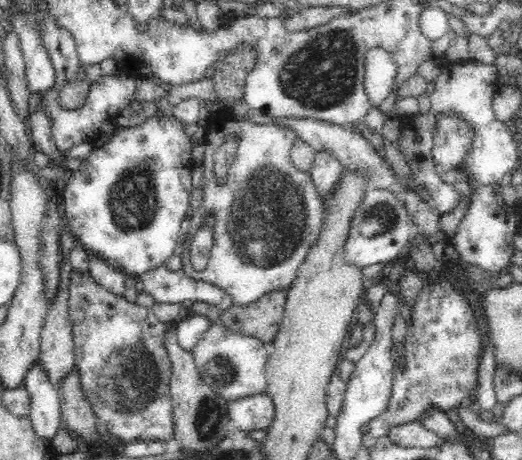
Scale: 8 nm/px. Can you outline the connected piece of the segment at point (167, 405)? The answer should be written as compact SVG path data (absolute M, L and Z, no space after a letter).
M72 269L69 273L69 317L73 330L74 367L76 367L82 391L91 404L100 423L105 423L109 433L129 443L141 441L173 442L173 408L170 398L172 363L165 346L168 323L161 322L153 310L131 303L123 295L115 295L101 287L89 270Z

